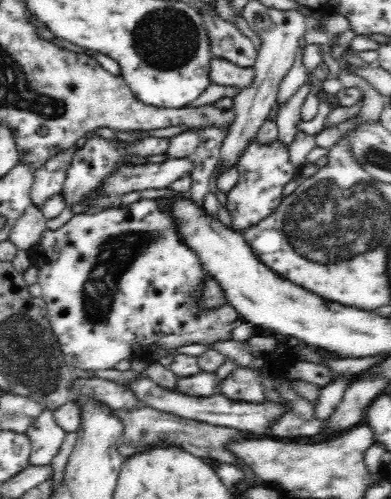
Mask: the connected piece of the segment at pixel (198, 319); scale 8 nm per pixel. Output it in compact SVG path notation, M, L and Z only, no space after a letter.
M138 200L126 206L114 206L97 212L88 214L74 215L62 228L56 231L46 230L43 233L41 242L29 251L31 265L39 271L38 284L42 287L41 296L47 306L47 317L52 326L53 334L59 343L61 352L64 354L66 363L78 370L108 370L114 368L122 360L132 361L132 348L136 344L140 346L150 346L150 344L162 344L164 350L178 349L179 347L191 344L212 345L217 342L232 339L232 330L234 322L240 318L238 311L229 303L220 306L220 308L205 308L199 304L201 292L204 290L204 273L200 259L197 253L189 248L179 234L180 226L173 220L169 208L163 210L161 202L156 200Z

